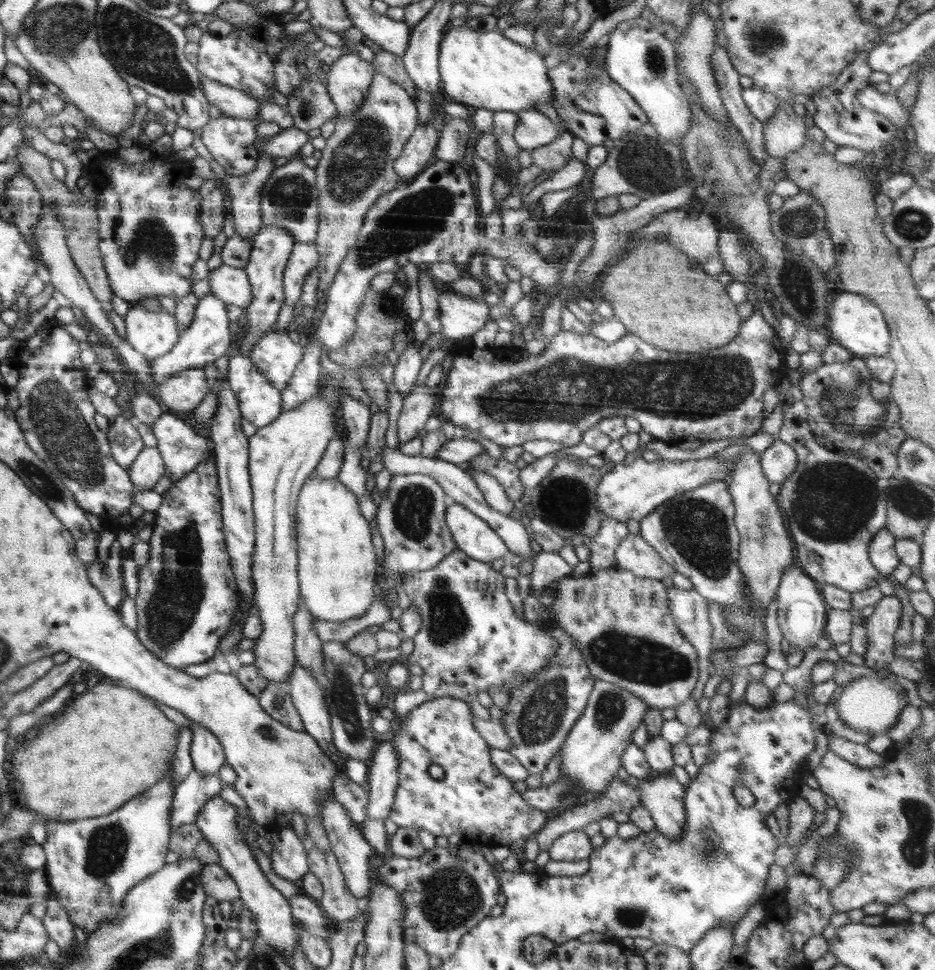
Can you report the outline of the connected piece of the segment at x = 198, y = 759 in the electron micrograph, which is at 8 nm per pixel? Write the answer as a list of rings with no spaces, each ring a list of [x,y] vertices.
[[[198,723],[192,724],[192,730],[190,756],[193,768],[204,775],[218,773],[220,767],[226,763],[221,741],[210,730]]]

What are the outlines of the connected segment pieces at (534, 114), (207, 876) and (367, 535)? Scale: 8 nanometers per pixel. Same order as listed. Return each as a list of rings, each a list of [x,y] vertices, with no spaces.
[[[530,109],[517,113],[518,124],[513,132],[520,149],[534,149],[556,140],[558,126],[544,113]]]
[[[221,864],[203,865],[200,880],[207,896],[217,898],[219,901],[227,900],[230,903],[240,898],[237,884]]]
[[[313,473],[306,478],[298,495],[296,532],[299,594],[314,618],[342,622],[366,613],[377,593],[376,553],[369,522],[360,514],[358,497],[337,478],[325,480]]]

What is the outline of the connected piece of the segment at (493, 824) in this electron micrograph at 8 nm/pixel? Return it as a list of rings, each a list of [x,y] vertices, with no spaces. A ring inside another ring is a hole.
[[[445,697],[431,700],[418,706],[415,710],[412,710],[406,718],[401,720],[400,728],[395,727],[394,738],[391,740],[393,743],[394,753],[398,758],[398,787],[396,787],[396,793],[394,793],[394,802],[392,809],[390,810],[390,815],[387,817],[391,822],[394,822],[398,827],[414,827],[418,830],[426,830],[435,834],[436,836],[452,836],[452,834],[460,834],[462,838],[473,844],[487,845],[488,848],[496,848],[496,846],[508,846],[510,852],[514,856],[524,856],[524,846],[526,840],[531,836],[535,836],[540,829],[543,829],[546,823],[546,814],[544,811],[540,811],[531,808],[528,804],[525,804],[522,794],[515,790],[513,787],[513,781],[506,776],[502,776],[499,770],[496,770],[496,766],[492,766],[492,761],[490,761],[489,756],[489,746],[482,739],[482,736],[478,734],[476,728],[473,726],[473,714],[467,704],[456,698]],[[430,766],[440,766],[444,776],[442,778],[432,778],[428,773]]]

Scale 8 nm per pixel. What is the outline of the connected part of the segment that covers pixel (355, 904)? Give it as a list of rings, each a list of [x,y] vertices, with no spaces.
[[[314,845],[307,854],[309,872],[314,874],[323,886],[319,907],[328,917],[339,923],[360,915],[362,904],[346,887],[344,873],[334,851],[322,852]]]

